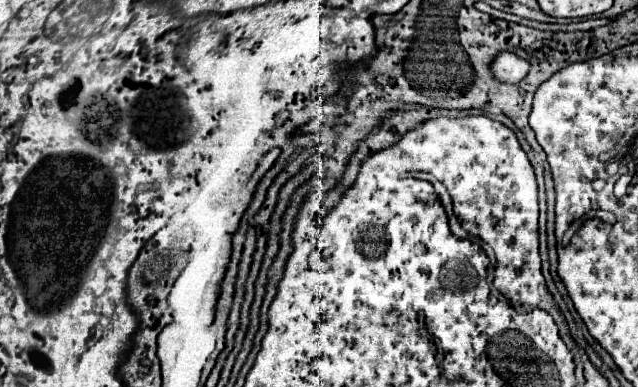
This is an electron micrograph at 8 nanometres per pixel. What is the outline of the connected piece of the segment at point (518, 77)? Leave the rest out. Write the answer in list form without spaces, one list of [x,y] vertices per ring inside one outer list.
[[[498,51],[490,63],[490,73],[500,83],[516,85],[524,81],[530,71],[530,61],[526,57],[518,57],[512,51]]]

